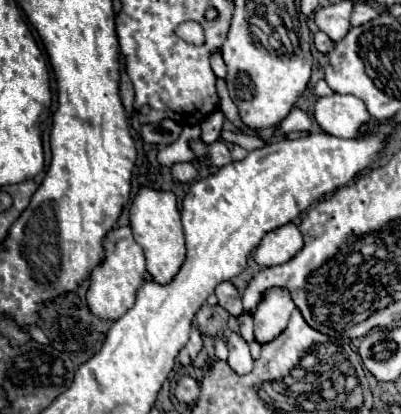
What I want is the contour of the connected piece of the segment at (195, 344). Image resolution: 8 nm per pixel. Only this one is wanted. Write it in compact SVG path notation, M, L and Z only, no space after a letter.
M193 329L193 331L191 331L191 339L189 339L189 343L187 343L187 345L181 349L181 353L179 353L179 361L181 361L183 365L193 363L193 359L195 359L197 353L201 351L201 347L203 347L201 333L199 333L197 329Z

